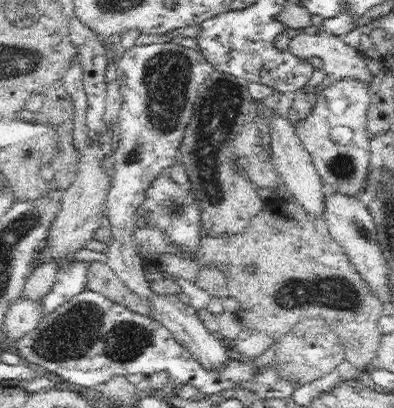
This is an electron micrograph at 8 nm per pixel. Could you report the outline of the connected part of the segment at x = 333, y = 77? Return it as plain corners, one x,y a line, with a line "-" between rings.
300,31
295,37
291,38
288,46
290,52
300,58
308,59
312,58
312,56
317,56
322,62
324,62
322,69
326,72
326,76
319,86
316,87
317,94
320,94
329,84
335,83
337,80
352,77
356,77
356,79
361,80
362,83
366,83
366,87
368,88
371,86
374,74
369,72
366,60
364,59
364,54
358,49
354,49
346,44
346,42
342,40
342,36
324,31
318,31
315,33

